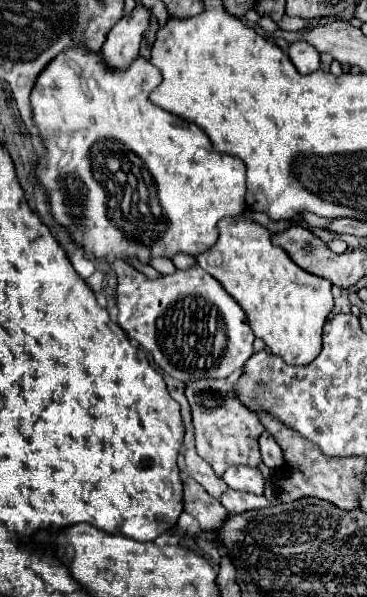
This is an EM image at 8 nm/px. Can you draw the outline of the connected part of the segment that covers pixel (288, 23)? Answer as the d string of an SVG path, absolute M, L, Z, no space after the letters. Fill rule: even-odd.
M283 16L283 18L277 22L277 26L279 26L281 30L303 30L303 28L307 28L309 24L311 24L309 20L291 18L291 16Z

